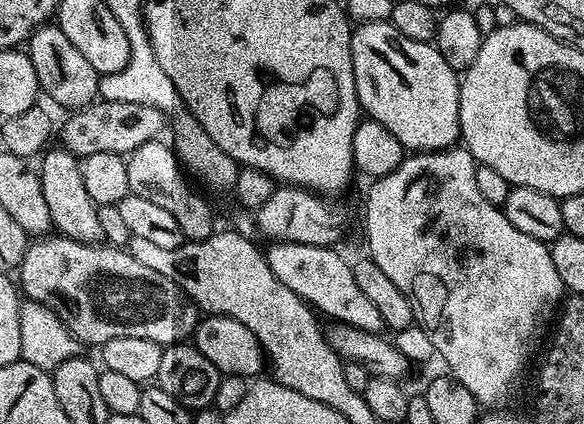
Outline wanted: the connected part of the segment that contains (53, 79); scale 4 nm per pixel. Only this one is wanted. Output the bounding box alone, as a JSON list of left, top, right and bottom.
[27,23,99,111]

